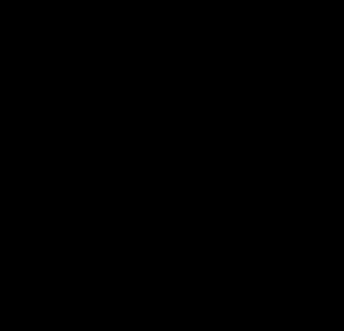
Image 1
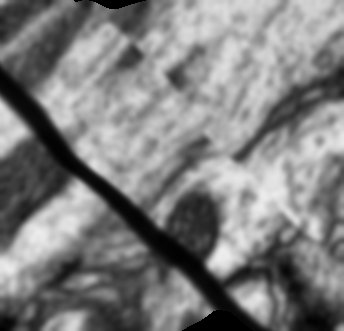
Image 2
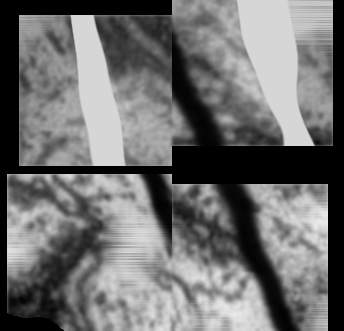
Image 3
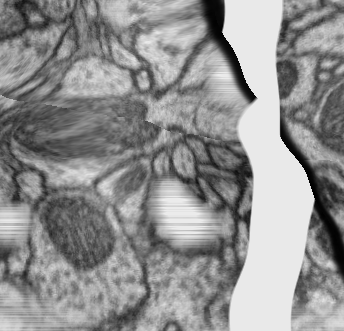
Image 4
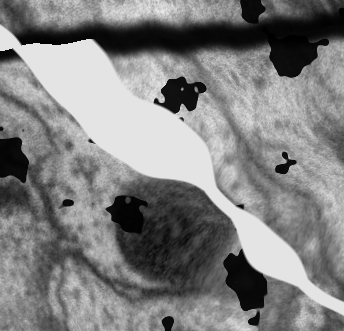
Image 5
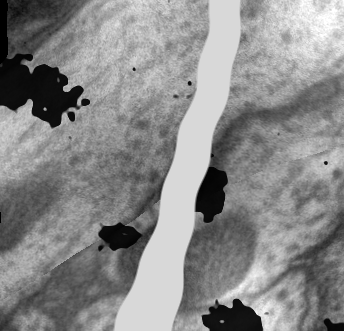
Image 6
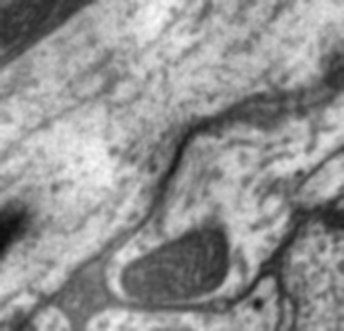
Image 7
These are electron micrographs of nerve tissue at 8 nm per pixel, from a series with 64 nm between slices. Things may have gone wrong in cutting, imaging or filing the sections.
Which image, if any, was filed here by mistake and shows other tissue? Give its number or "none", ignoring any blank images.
4

